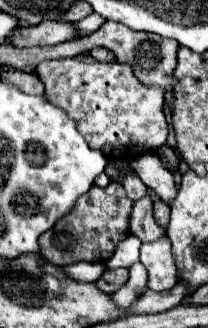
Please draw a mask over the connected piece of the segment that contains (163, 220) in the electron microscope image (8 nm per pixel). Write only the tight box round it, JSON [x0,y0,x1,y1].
[153,200,169,226]

